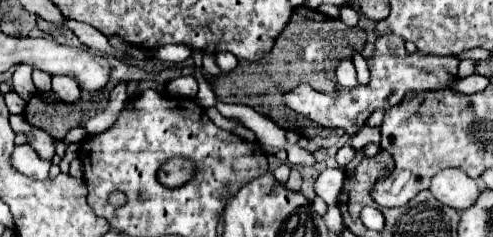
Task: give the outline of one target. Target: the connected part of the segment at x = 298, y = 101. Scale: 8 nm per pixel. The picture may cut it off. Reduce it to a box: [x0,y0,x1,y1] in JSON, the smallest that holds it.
[285,34,459,136]

